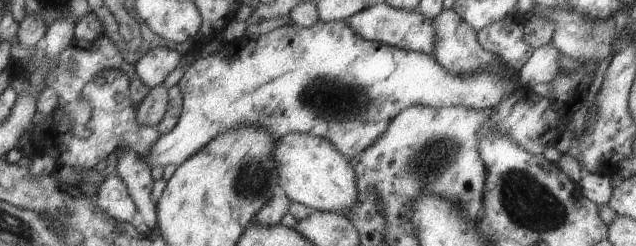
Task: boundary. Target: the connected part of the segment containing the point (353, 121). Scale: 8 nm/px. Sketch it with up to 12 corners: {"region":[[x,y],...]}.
{"region":[[343,20],[225,42],[176,84],[140,158],[181,165],[251,125],[355,157],[402,109],[494,108],[501,59],[456,74]]}

